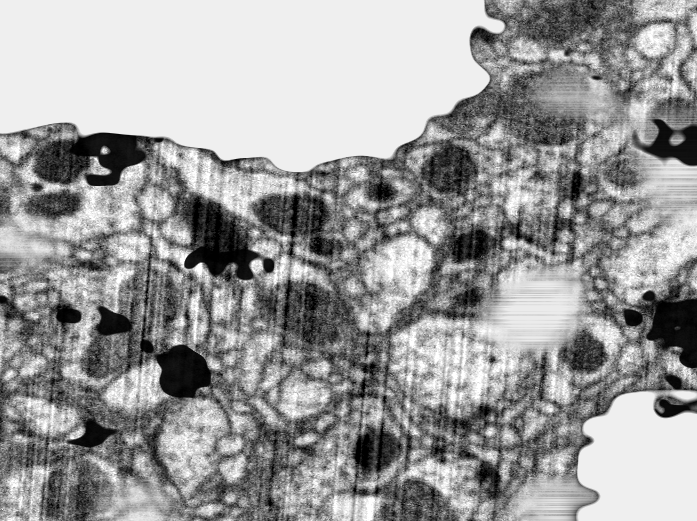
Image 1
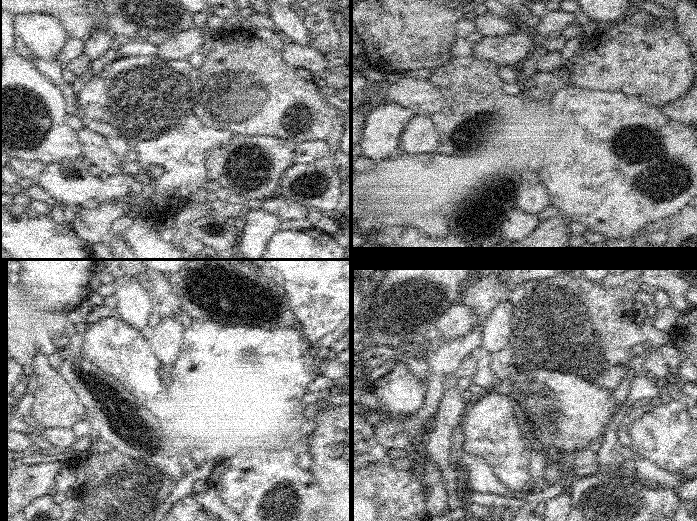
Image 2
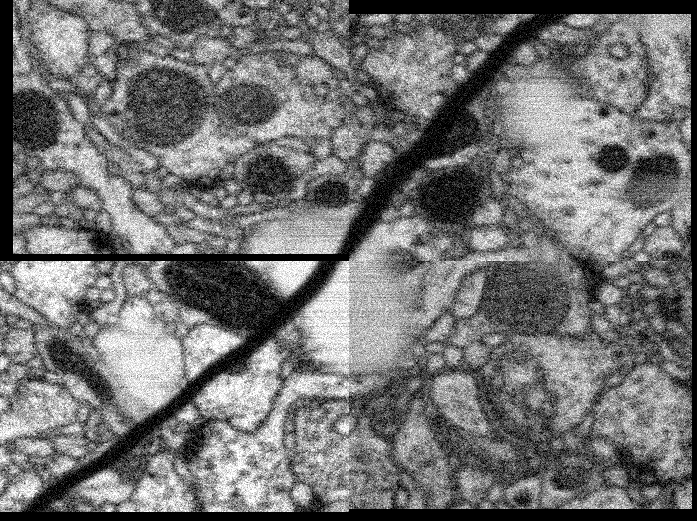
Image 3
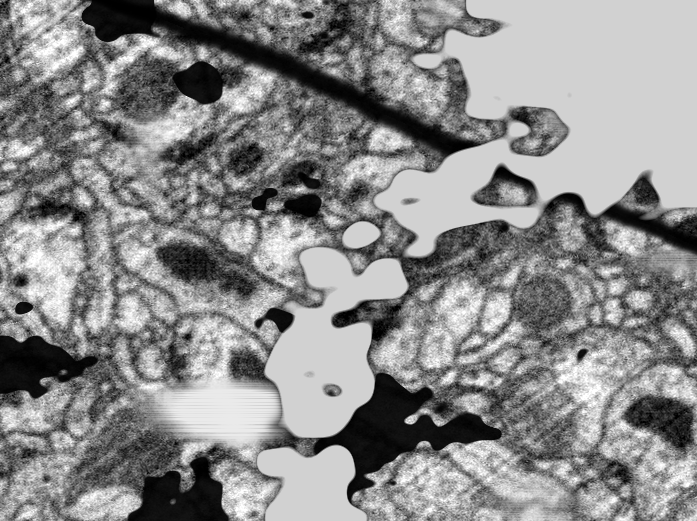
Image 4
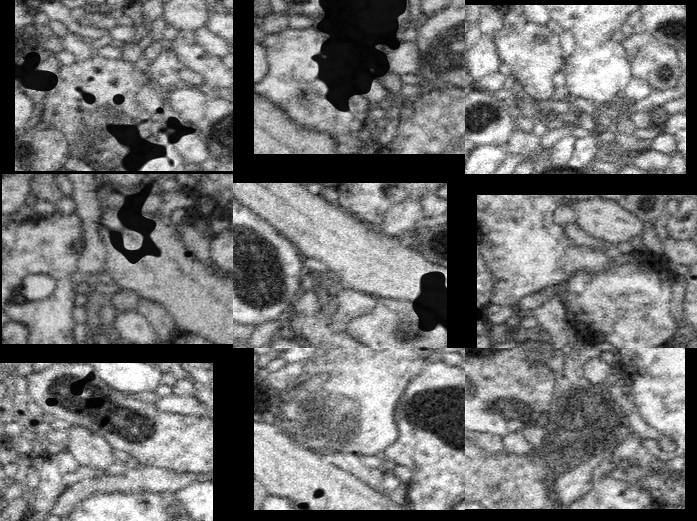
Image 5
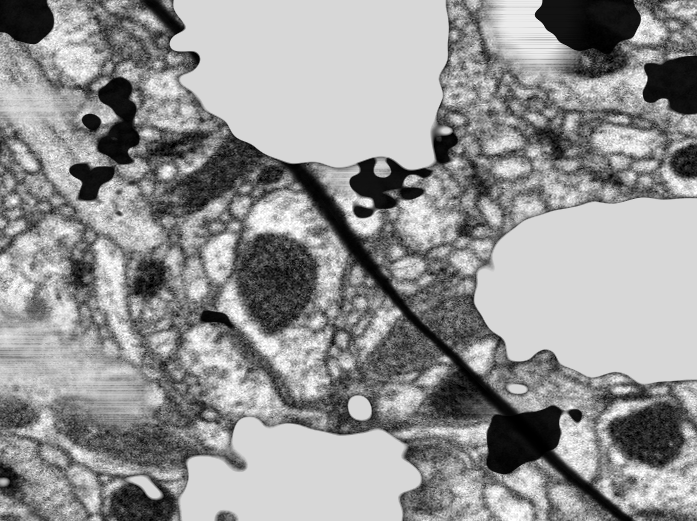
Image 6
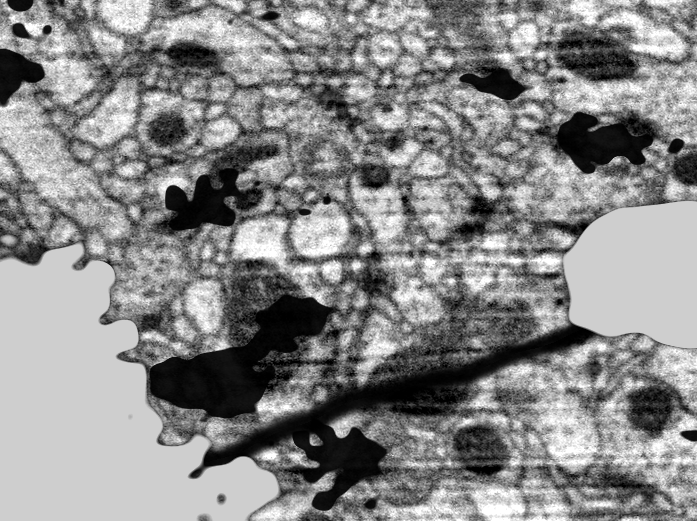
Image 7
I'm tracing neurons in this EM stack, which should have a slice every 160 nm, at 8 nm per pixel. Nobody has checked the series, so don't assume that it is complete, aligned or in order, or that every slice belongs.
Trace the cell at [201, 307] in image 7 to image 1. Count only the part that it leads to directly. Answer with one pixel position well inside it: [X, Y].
[431, 221]

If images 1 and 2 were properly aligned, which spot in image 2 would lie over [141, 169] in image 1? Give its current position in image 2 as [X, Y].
[559, 155]

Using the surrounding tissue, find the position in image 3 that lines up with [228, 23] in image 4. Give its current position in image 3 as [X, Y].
[261, 0]

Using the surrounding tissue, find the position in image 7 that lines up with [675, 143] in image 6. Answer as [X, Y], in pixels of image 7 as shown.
[687, 157]

